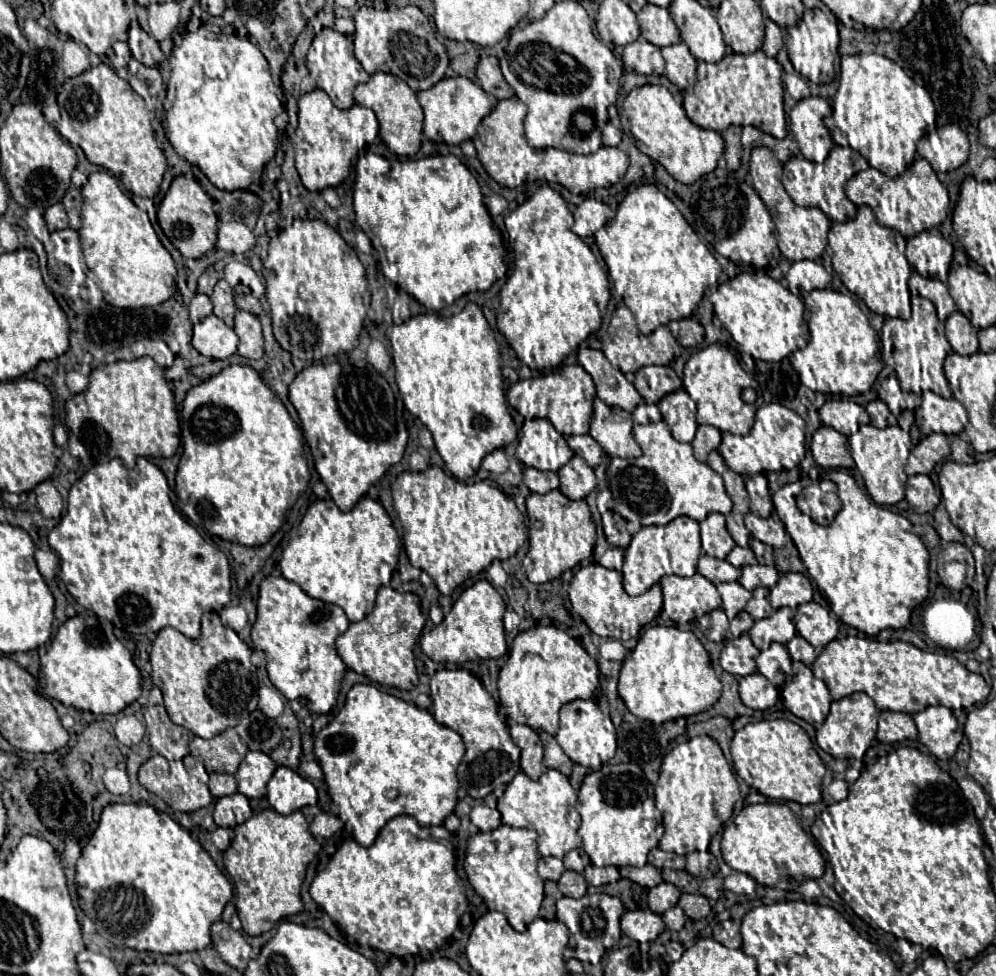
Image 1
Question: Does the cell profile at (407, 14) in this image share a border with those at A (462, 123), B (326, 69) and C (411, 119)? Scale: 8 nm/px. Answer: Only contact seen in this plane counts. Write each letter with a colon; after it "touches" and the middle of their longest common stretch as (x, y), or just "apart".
A: touches (432, 85)
B: touches (357, 58)
C: touches (397, 77)

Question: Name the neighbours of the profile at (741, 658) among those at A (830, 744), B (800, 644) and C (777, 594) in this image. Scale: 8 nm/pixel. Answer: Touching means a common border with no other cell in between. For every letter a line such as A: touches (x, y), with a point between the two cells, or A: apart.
A: apart
B: apart
C: apart

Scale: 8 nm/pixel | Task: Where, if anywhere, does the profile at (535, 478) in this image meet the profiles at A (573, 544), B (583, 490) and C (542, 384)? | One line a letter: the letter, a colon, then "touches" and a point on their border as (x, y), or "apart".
A: touches (543, 493)
B: touches (558, 479)
C: apart

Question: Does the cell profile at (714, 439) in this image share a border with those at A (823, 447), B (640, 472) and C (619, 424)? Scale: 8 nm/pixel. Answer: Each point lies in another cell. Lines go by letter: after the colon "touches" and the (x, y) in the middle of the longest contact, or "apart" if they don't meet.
A: apart
B: touches (695, 456)
C: apart

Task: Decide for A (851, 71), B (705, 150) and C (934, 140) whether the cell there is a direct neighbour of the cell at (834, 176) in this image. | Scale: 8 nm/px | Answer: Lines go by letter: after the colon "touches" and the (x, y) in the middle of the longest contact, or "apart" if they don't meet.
A: touches (845, 146)
B: apart
C: apart

